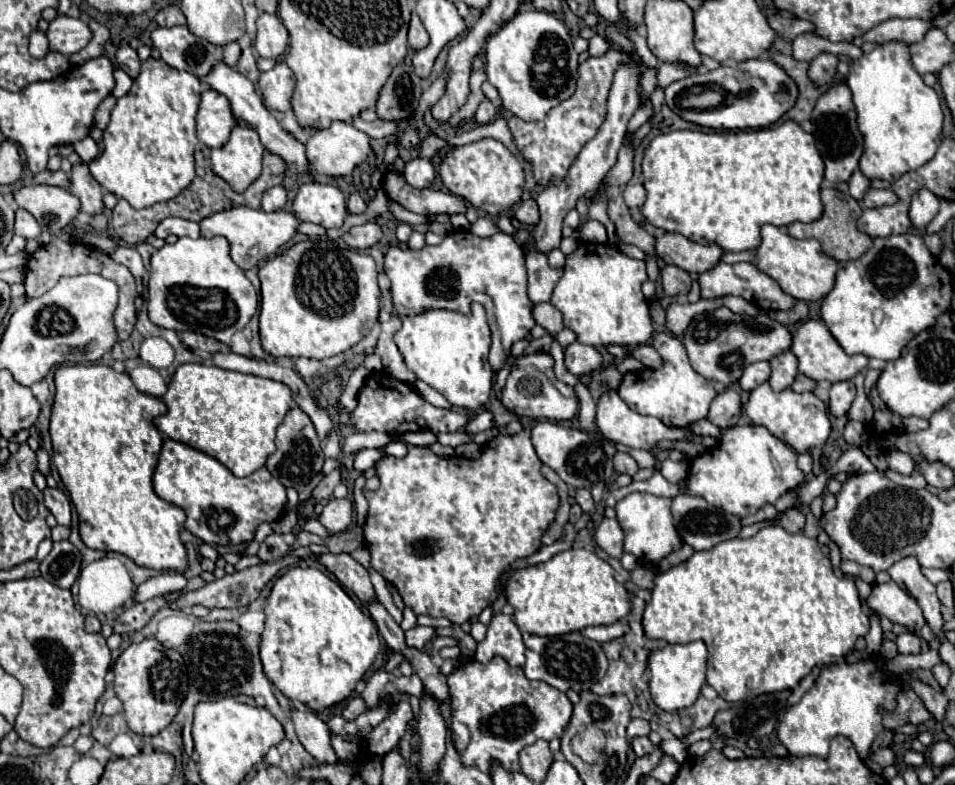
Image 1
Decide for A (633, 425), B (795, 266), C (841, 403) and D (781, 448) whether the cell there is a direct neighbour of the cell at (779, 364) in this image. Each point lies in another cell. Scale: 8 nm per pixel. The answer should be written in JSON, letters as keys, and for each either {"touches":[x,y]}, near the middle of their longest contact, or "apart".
{"A":"apart","B":"apart","C":"apart","D":"apart"}

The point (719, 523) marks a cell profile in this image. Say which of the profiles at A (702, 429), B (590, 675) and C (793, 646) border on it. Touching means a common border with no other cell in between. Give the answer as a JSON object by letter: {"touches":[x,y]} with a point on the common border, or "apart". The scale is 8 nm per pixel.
{"A":"apart","B":"apart","C":{"touches":[716,544]}}

